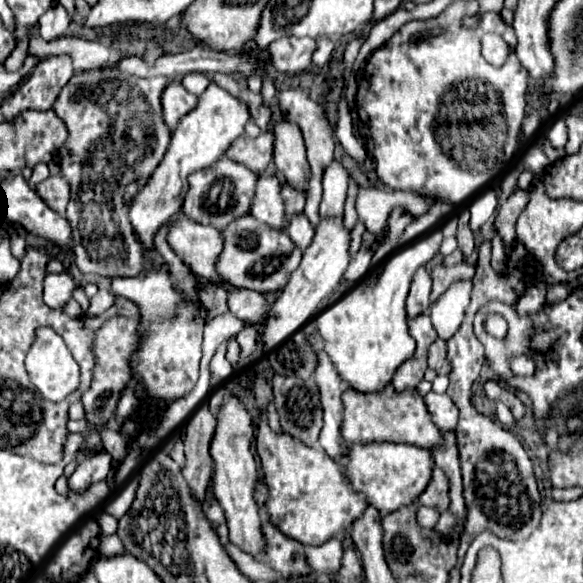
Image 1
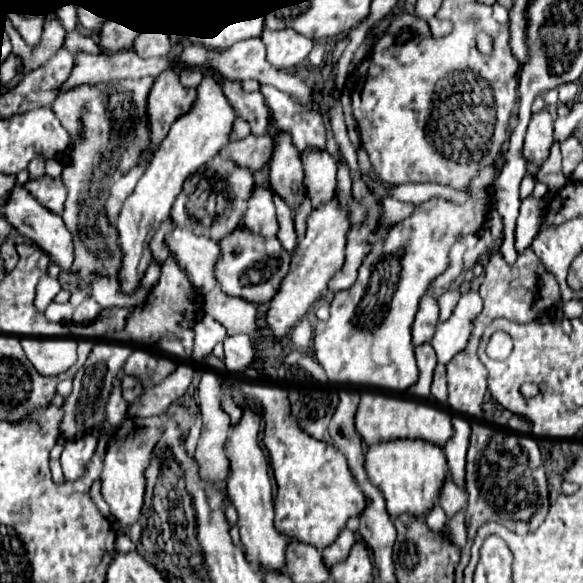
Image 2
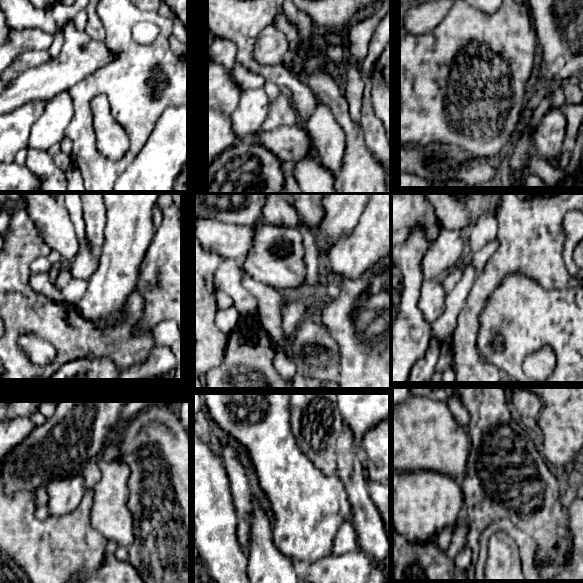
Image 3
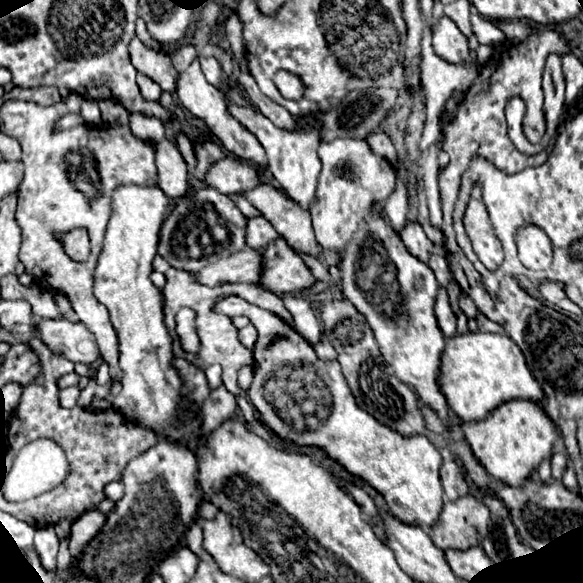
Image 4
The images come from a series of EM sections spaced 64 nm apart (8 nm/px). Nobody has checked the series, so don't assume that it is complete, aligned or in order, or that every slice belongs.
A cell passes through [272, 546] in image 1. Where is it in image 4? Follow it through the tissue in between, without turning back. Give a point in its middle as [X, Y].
[475, 565]

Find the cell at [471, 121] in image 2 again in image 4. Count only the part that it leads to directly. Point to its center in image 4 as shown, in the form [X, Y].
[342, 33]

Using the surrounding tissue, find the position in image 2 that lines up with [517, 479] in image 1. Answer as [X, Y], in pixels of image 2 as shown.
[523, 472]

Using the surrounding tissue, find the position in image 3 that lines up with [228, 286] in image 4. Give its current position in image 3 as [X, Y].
[230, 254]

